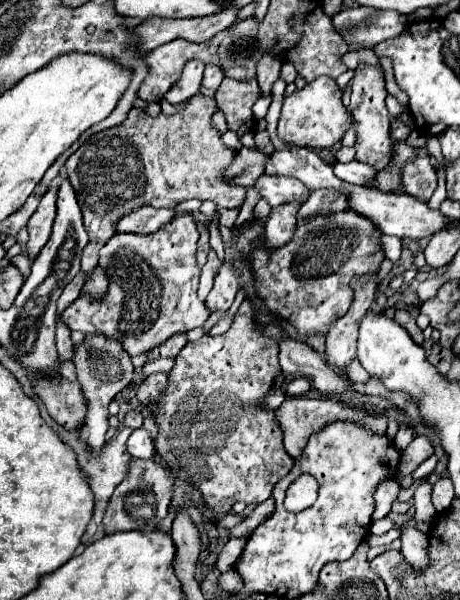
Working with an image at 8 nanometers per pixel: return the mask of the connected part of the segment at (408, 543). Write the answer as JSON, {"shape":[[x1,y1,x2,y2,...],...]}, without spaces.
{"shape":[[405,527,403,535,401,535,401,553,405,557,405,561,409,561,411,567,415,567,415,571,425,571,425,567,429,567,429,539,427,535,423,535,419,529,413,527]]}

